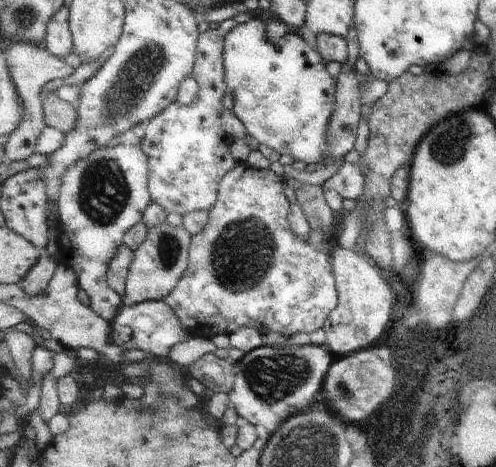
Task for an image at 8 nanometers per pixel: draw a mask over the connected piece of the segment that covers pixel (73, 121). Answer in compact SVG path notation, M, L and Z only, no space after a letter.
M51 91L42 103L46 124L68 136L77 129L79 111L71 103L58 99L53 92Z

